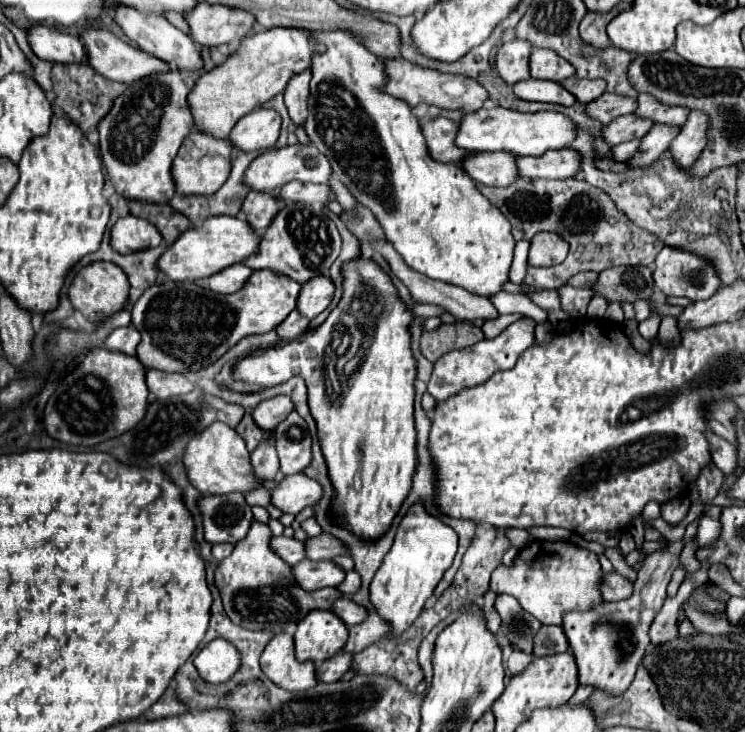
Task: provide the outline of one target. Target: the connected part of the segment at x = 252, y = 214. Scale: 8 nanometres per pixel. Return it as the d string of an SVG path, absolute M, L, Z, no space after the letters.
M249 191L249 195L243 201L241 211L253 229L265 231L267 225L271 223L271 217L275 217L277 209L283 205L285 205L285 201L279 201L279 197L275 197L273 193Z

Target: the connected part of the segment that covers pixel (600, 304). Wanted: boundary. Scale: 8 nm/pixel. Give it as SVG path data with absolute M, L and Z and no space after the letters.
M595 295L595 297L591 299L591 303L589 303L587 317L589 317L589 319L601 319L601 317L605 315L607 307L609 307L607 299L605 299L605 297L601 297L601 295Z

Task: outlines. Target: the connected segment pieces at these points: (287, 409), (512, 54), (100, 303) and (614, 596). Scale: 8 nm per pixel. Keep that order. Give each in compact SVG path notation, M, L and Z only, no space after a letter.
M275 395L275 397L271 397L271 399L261 401L261 403L253 409L253 419L255 419L255 423L257 423L263 431L271 431L271 429L275 429L275 425L279 425L279 421L283 421L293 409L295 409L295 405L291 405L291 397L287 397L287 395Z
M507 41L501 45L497 53L497 73L499 77L513 85L517 81L523 81L529 77L529 57L531 57L531 43L529 41Z
M95 261L85 265L73 279L69 287L69 301L71 305L81 311L89 321L99 321L101 317L107 317L109 313L115 313L123 303L129 299L129 281L127 275L123 277L121 267L115 263L103 263Z
M605 573L603 575L603 601L621 601L631 597L633 593L633 583L619 573Z

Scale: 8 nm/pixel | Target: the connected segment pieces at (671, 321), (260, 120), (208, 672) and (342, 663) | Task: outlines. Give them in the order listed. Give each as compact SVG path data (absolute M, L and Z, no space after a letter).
M666 316L662 318L657 336L660 341L669 343L669 345L677 345L681 341L681 334L675 317Z
M257 109L241 117L229 133L229 143L239 151L265 151L271 149L279 137L281 117L271 109Z
M213 639L197 653L195 667L205 681L223 683L239 669L239 653L229 641Z
M341 651L335 657L319 663L317 665L317 677L319 677L319 681L323 681L323 683L339 681L351 669L351 659L353 659L351 653Z

